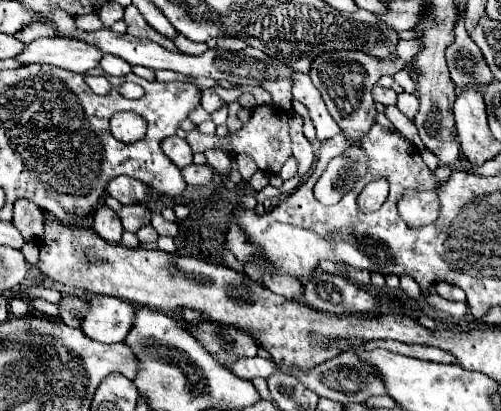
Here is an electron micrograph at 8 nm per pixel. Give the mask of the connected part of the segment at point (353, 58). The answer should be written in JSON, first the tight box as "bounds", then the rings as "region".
{"bounds":[309,40,421,140],"region":[[[401,40],[397,44],[397,52],[395,56],[391,56],[391,60],[375,60],[375,56],[367,56],[365,52],[351,52],[351,50],[335,50],[335,52],[325,52],[319,54],[309,70],[309,76],[315,84],[315,88],[319,88],[329,114],[337,120],[339,128],[343,130],[343,134],[351,140],[357,140],[359,136],[363,136],[369,126],[375,122],[375,102],[371,98],[371,90],[377,84],[377,80],[381,76],[393,76],[395,72],[403,70],[405,64],[409,64],[413,60],[413,56],[417,54],[417,50],[421,48],[421,44],[417,40]]]}

